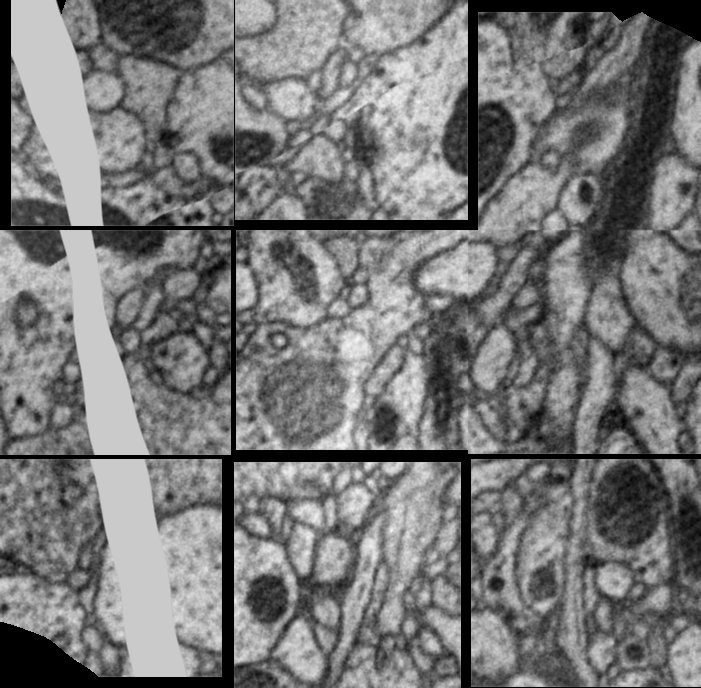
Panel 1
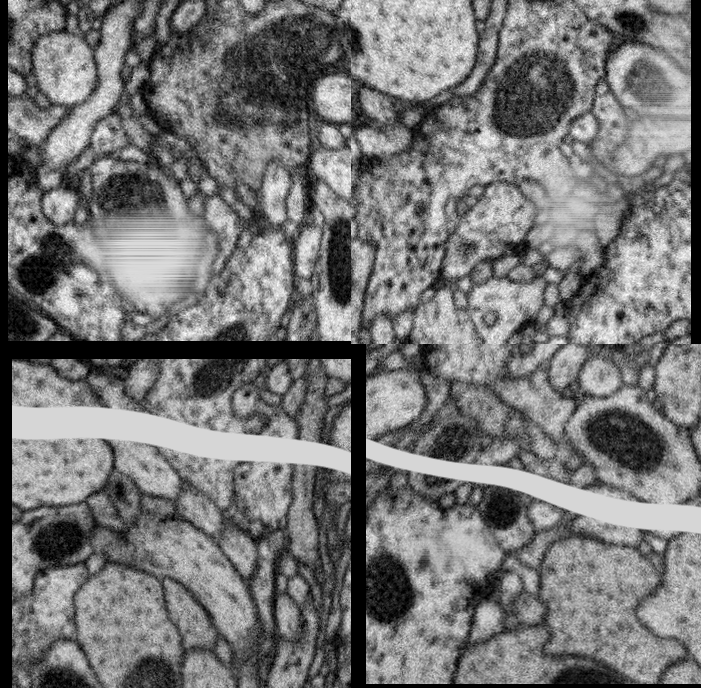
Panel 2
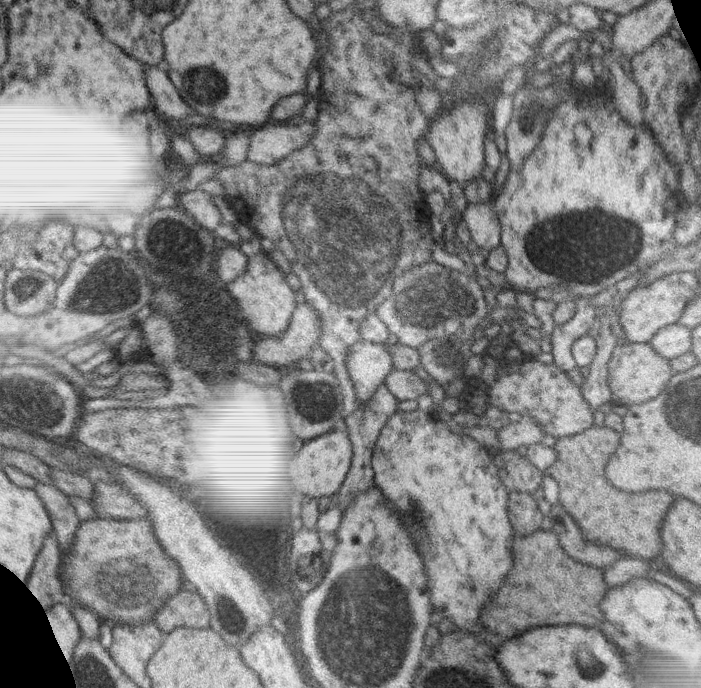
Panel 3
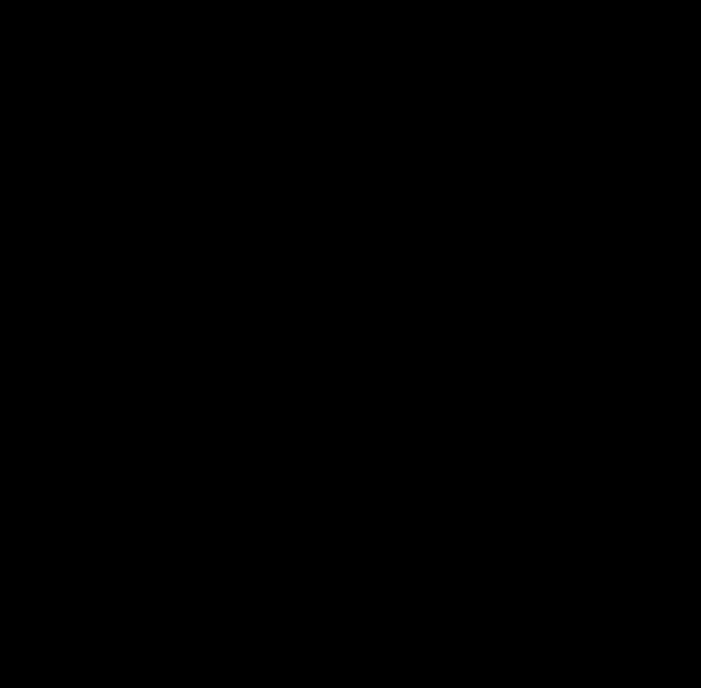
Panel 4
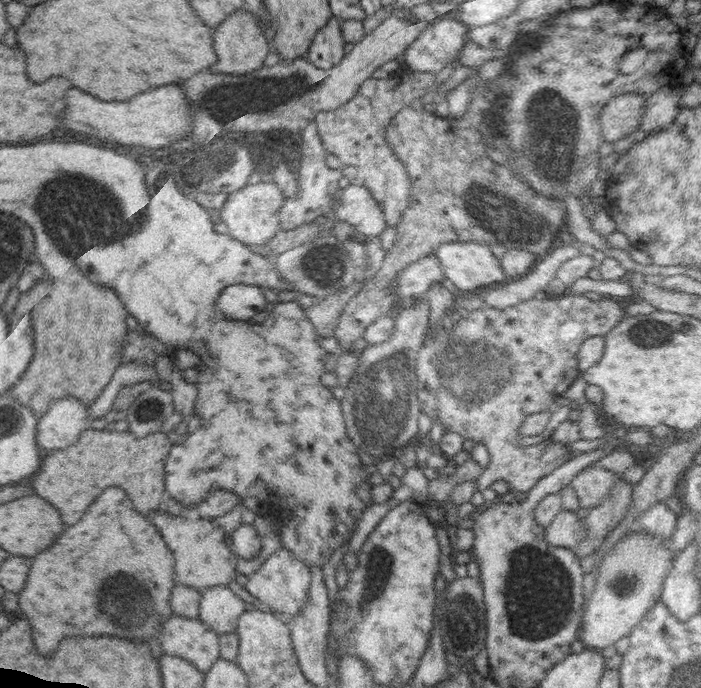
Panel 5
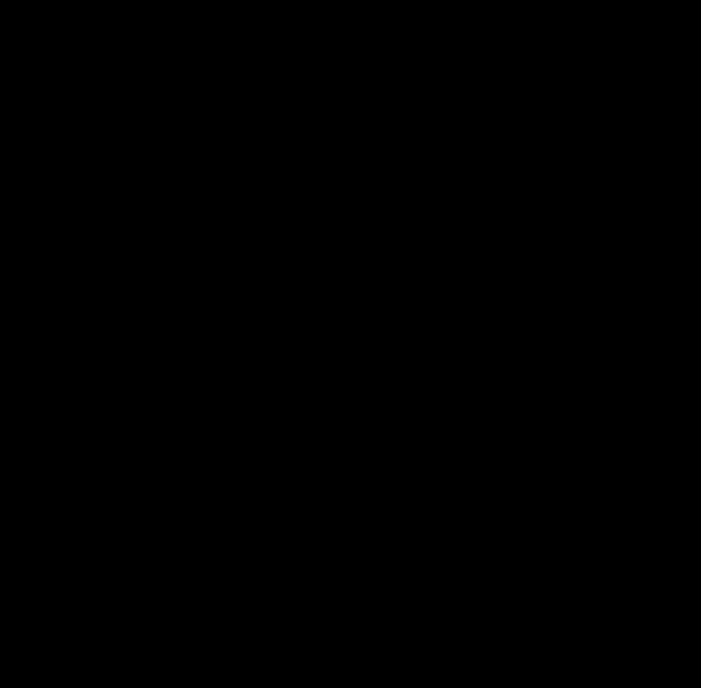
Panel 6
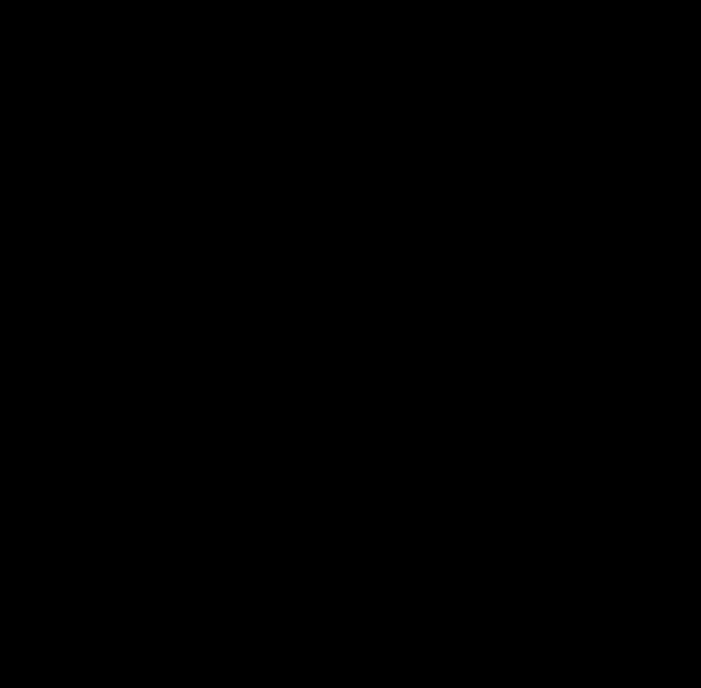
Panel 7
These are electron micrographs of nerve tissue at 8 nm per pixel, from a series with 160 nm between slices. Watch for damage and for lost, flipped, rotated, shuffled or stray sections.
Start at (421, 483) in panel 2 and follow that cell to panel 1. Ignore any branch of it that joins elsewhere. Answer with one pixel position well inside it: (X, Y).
(333, 208)

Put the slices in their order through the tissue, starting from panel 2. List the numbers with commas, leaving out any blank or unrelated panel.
2, 1, 3, 5

